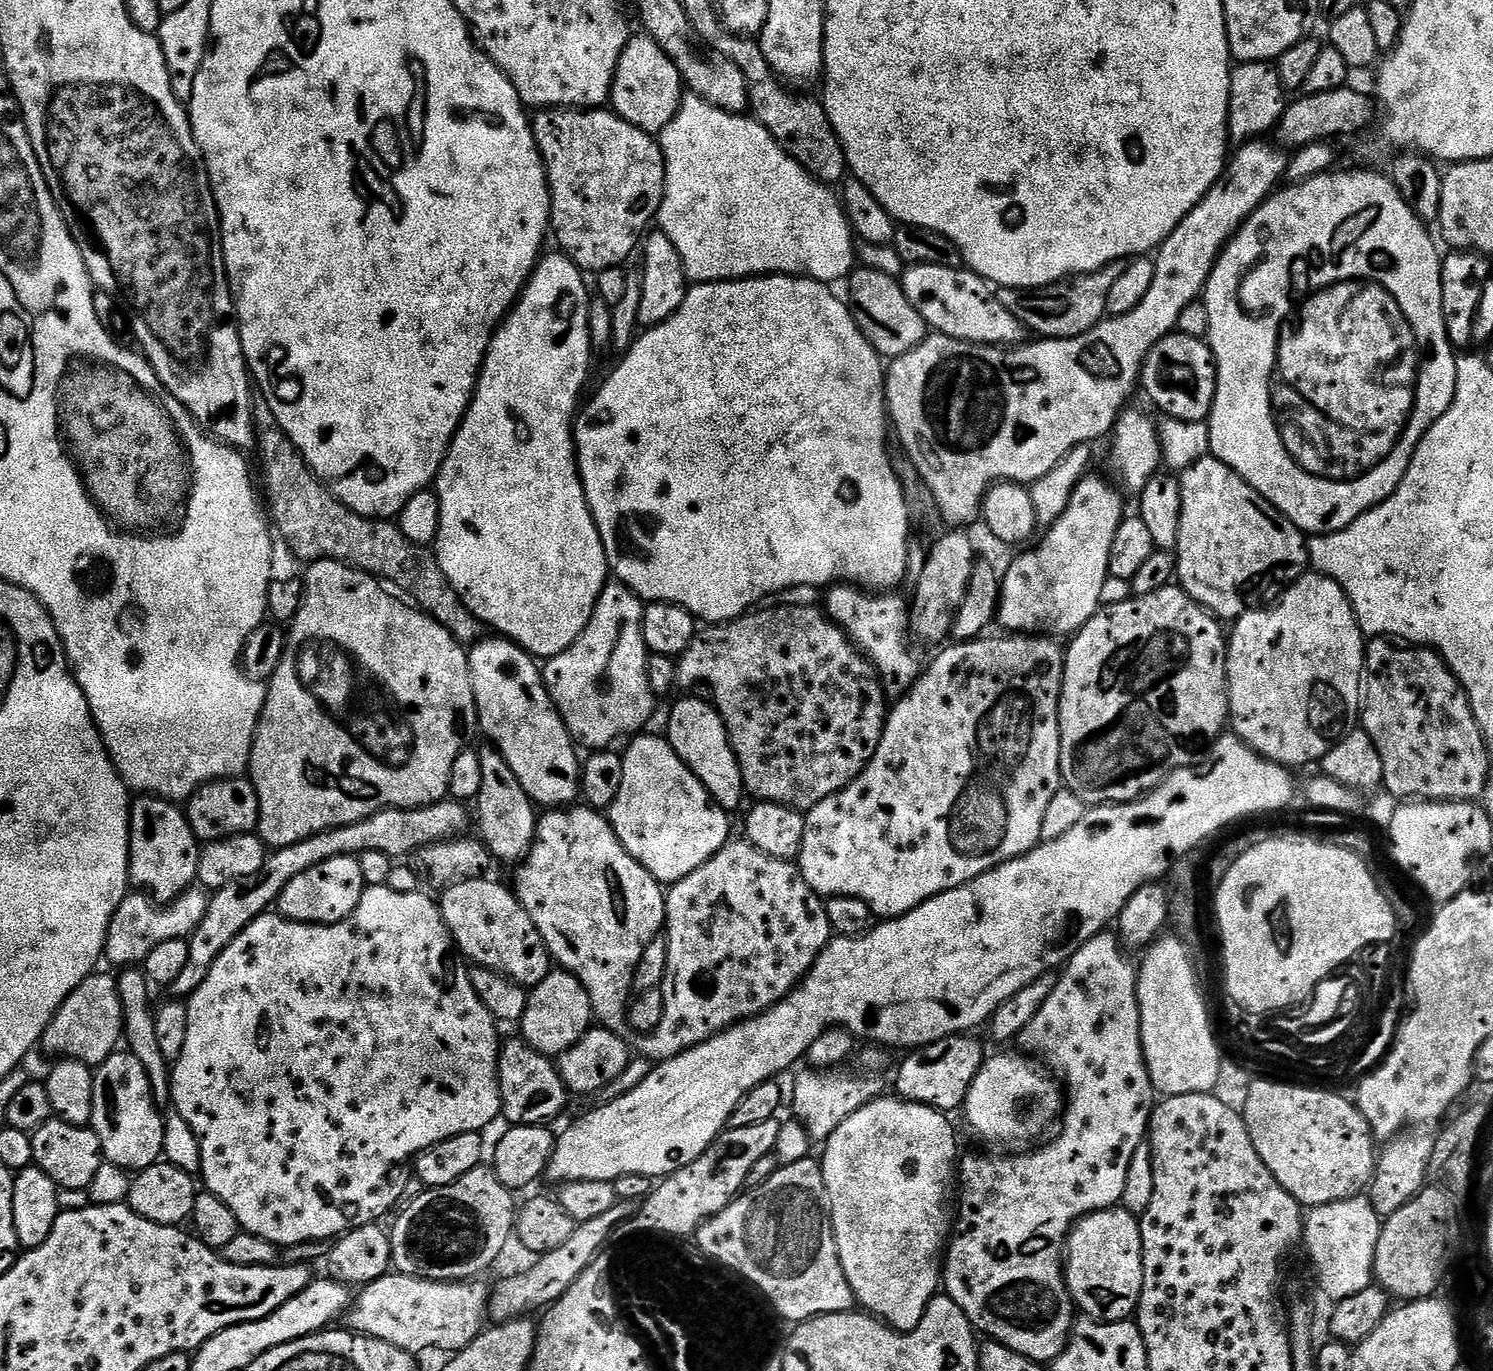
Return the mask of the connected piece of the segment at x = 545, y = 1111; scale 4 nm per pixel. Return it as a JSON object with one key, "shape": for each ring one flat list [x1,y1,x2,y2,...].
{"shape":[[505,1039,500,1045,500,1110,503,1119,508,1119,509,1125,542,1124,547,1125,568,1104,570,1093,564,1079,560,1077,560,1069,549,1057,543,1056,538,1050,524,1043,523,1039]]}

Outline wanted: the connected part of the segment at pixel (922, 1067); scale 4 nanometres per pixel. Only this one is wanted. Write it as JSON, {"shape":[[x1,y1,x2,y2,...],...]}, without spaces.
{"shape":[[972,1034,947,1036,944,1040,935,1040,933,1044,909,1051,896,1072,895,1095,901,1100,937,1108,945,1114,952,1114,955,1108,957,1111,986,1059,986,1051,974,1037]]}

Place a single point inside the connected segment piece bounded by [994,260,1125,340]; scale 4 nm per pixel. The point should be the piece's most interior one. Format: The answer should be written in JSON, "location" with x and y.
{"location":[1069,308]}

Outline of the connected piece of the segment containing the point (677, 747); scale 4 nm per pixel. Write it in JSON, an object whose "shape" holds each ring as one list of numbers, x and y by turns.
{"shape":[[707,699,680,700,668,716,668,745,678,754,678,758,702,782,702,786,712,796,712,801,725,812,732,814,746,797,744,779,738,758,732,749,732,738,719,712]]}

